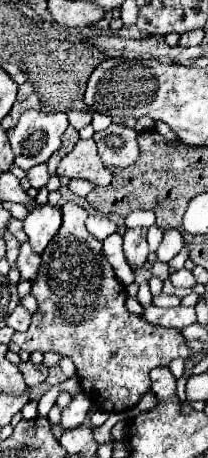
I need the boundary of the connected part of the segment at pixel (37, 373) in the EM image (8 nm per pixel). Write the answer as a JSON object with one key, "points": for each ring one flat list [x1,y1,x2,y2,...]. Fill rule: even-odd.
{"points":[[27,361,27,363,19,363,17,367,19,367,19,371,23,373,27,387,33,387,33,385,45,381,45,379,47,379,47,373,49,373,49,367,45,367,43,363,41,363,41,365,35,365,35,363]]}

